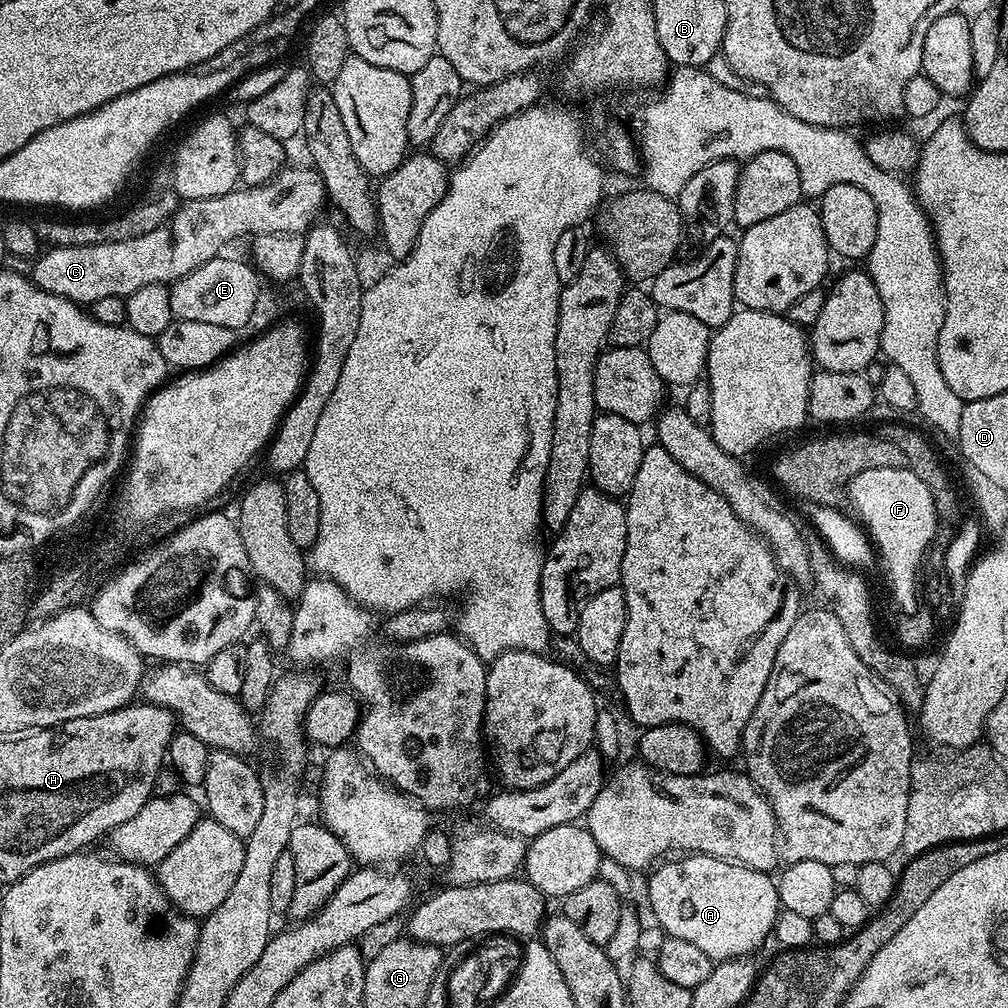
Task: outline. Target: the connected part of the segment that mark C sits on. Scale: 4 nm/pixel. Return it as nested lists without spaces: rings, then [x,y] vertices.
[[[285,167],[276,177],[256,188],[237,186],[232,191],[218,198],[202,198],[201,200],[183,201],[173,212],[165,224],[160,224],[146,234],[138,234],[138,238],[126,238],[118,242],[91,244],[90,246],[49,247],[35,257],[30,278],[42,290],[56,294],[81,306],[92,306],[99,300],[108,300],[111,296],[127,298],[142,286],[151,284],[167,284],[169,286],[181,280],[186,274],[198,270],[206,262],[217,259],[220,252],[235,236],[255,238],[266,234],[307,233],[313,224],[321,219],[320,211],[326,206],[326,193],[322,178],[311,167]]]

